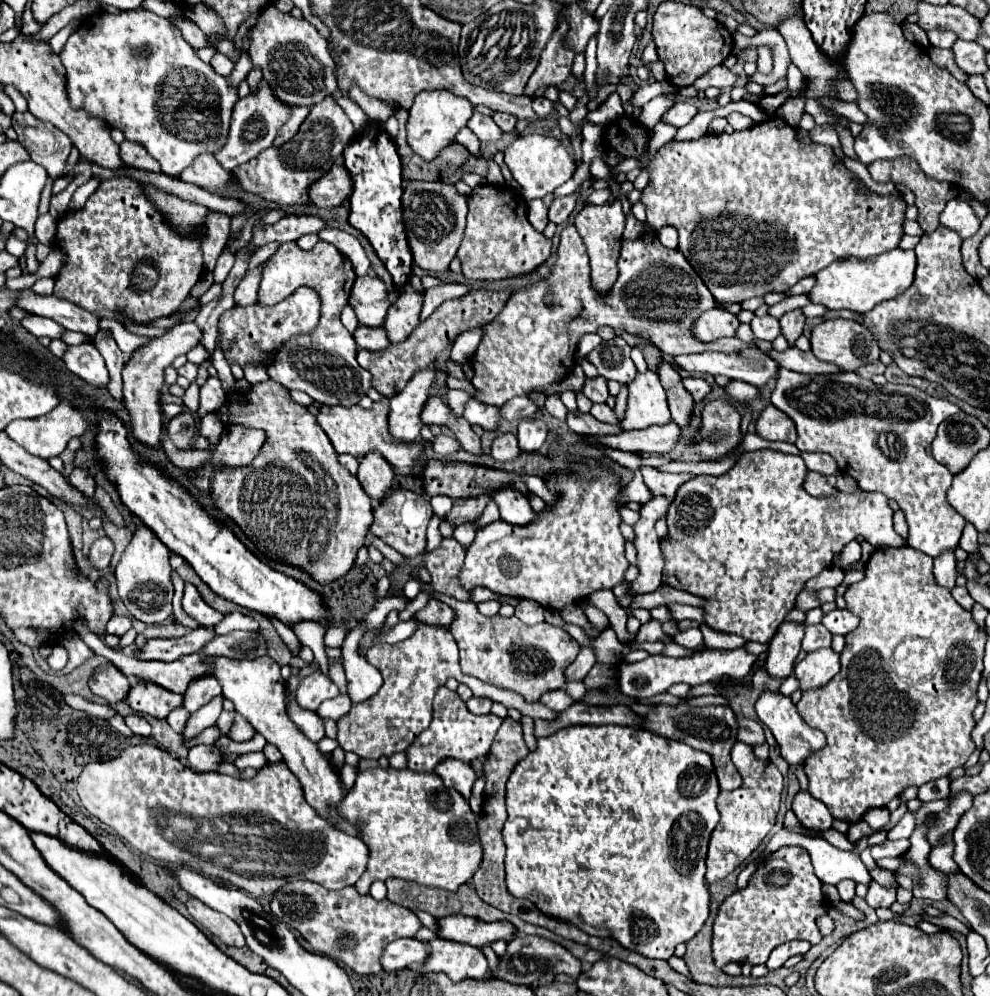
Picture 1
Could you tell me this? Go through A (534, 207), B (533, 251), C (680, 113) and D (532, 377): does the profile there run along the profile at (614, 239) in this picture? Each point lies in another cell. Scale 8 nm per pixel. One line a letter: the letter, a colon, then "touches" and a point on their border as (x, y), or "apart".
A: apart
B: apart
C: apart
D: touches (590, 265)

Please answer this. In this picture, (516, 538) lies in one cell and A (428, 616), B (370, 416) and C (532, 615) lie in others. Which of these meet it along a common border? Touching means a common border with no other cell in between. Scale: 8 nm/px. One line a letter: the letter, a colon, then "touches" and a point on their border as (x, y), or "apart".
A: apart
B: apart
C: touches (534, 601)

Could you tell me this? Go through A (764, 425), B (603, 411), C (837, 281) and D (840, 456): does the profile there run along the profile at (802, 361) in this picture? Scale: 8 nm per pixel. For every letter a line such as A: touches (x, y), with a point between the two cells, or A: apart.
A: apart
B: apart
C: apart
D: touches (808, 373)

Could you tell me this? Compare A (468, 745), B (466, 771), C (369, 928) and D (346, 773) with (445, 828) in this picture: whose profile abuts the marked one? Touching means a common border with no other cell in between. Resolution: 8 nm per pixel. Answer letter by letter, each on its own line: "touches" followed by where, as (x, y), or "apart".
A: touches (419, 771)
B: touches (449, 787)
C: touches (359, 892)
D: touches (354, 782)

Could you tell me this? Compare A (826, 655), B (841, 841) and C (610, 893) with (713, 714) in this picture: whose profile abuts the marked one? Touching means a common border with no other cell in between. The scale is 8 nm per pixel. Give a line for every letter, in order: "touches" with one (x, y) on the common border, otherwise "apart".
A: apart
B: apart
C: touches (689, 747)

